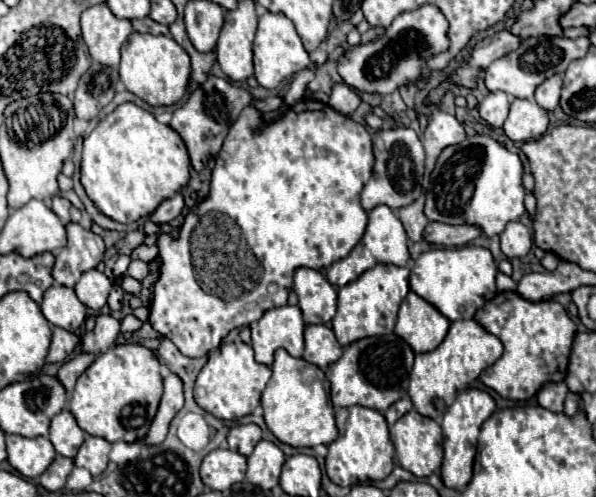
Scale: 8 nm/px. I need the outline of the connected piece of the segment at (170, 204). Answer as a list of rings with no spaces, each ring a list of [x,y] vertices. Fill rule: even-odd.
[[[178,192],[178,194],[174,194],[172,198],[164,200],[164,202],[158,206],[158,210],[150,216],[150,220],[154,220],[154,222],[162,222],[162,224],[172,222],[174,218],[180,216],[182,208],[184,208],[184,196],[182,196],[182,192]]]

